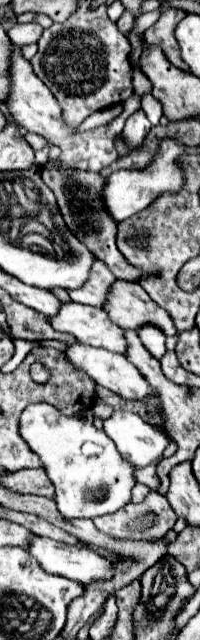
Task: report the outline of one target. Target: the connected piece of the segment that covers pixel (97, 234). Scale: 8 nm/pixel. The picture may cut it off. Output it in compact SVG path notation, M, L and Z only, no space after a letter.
M47 162L47 166L43 168L41 172L41 178L43 182L53 190L53 194L57 196L57 204L59 204L59 210L63 214L63 220L67 224L67 228L71 232L75 232L75 236L89 248L93 250L93 254L103 260L109 270L121 278L121 280L127 280L127 282L139 282L143 272L135 266L131 266L123 254L119 252L119 248L115 246L115 230L117 230L117 224L111 222L111 218L107 218L107 210L103 210L103 202L99 198L101 190L103 190L103 178L99 178L97 172L81 172L81 170L55 170L51 168L53 162Z

